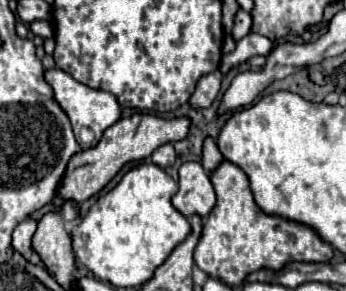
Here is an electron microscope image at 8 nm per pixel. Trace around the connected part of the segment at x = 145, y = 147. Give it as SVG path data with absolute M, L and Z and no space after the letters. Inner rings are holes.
M135 112L127 118L117 120L113 126L109 126L103 134L103 138L99 140L99 144L95 148L89 148L85 152L79 152L71 158L59 196L63 200L75 200L75 202L83 202L89 200L93 194L97 194L103 186L107 186L111 182L111 178L115 178L115 174L131 160L143 160L147 158L155 148L167 144L167 142L179 142L189 134L189 126L191 120L187 116L181 118L161 118L161 116L151 116L151 114L141 114Z

